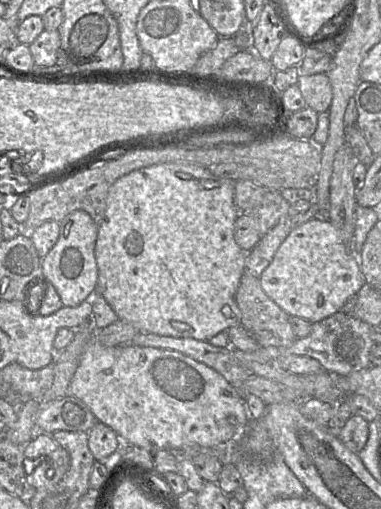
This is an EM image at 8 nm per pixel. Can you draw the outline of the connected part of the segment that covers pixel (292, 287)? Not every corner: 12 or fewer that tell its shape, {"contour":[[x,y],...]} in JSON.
{"contour":[[325,217],[295,228],[260,276],[289,316],[339,312],[364,284]]}

